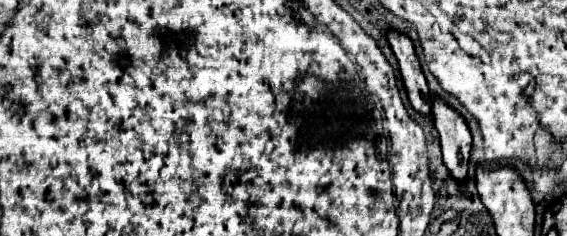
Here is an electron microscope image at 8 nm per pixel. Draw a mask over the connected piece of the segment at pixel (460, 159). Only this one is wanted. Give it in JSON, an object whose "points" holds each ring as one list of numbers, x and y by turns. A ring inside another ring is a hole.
{"points":[[440,96,432,98,432,116,434,116,434,126,440,134,440,146,446,168,454,178,466,180,470,144,472,144,466,120]]}

